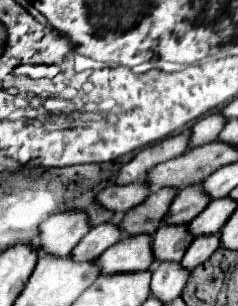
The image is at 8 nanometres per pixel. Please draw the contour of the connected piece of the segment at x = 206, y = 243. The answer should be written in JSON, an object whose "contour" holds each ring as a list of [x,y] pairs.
{"contour":[[[218,233],[214,237],[198,237],[196,241],[192,241],[192,245],[188,247],[186,255],[182,257],[182,269],[186,271],[194,271],[194,267],[198,267],[200,263],[204,263],[220,245],[218,241]]]}

